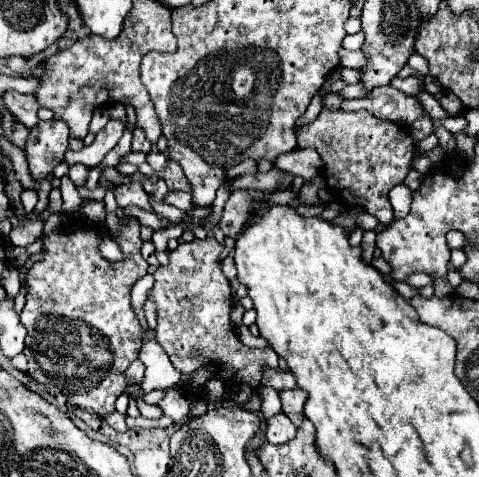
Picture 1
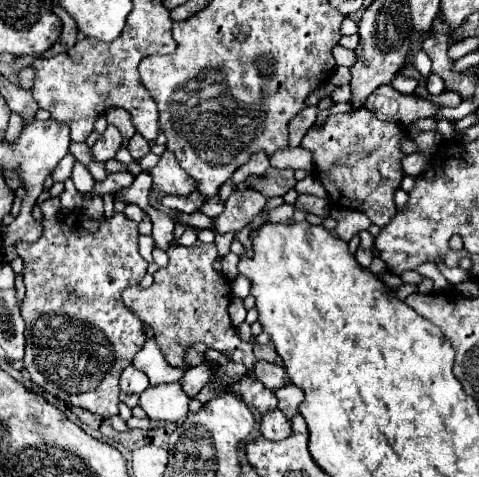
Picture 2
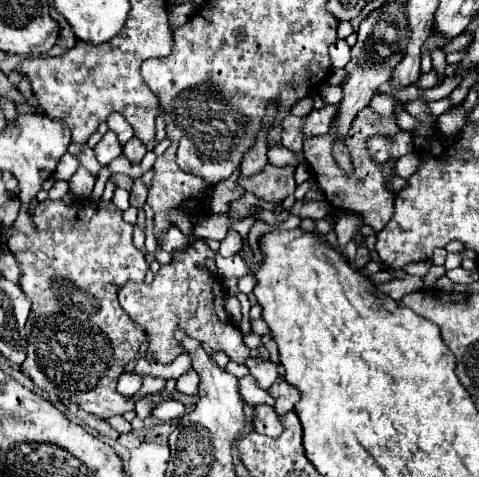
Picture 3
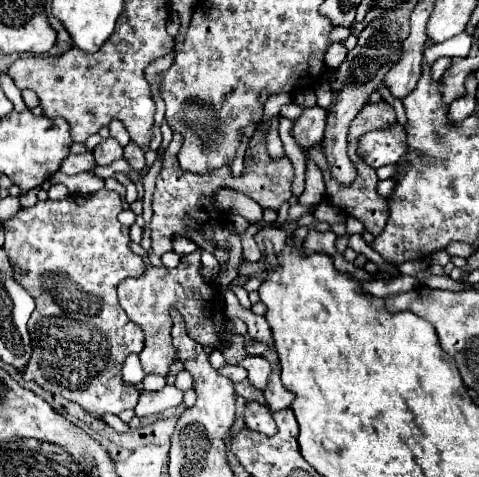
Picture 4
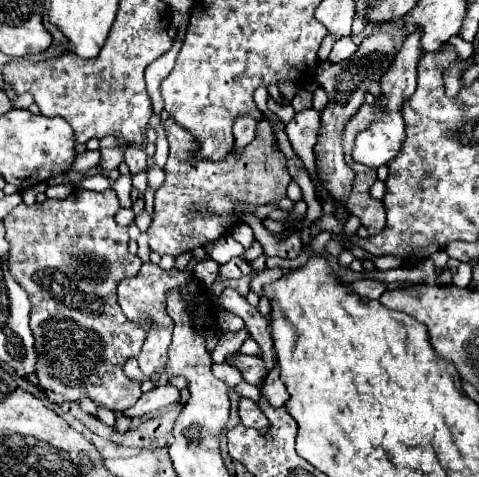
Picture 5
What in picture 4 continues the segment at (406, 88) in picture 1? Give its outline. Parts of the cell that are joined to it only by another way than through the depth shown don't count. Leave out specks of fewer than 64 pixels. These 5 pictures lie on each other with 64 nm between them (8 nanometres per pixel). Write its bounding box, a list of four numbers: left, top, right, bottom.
[431,57,451,81]

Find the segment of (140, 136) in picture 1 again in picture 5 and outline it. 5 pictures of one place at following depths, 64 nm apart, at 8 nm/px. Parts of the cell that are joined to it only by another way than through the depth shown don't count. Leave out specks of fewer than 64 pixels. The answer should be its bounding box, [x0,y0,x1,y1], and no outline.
[124,146,148,174]

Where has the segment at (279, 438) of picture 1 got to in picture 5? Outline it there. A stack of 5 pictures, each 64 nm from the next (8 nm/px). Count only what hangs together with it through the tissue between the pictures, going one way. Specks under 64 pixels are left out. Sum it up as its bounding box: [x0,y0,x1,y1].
[240,398,270,436]

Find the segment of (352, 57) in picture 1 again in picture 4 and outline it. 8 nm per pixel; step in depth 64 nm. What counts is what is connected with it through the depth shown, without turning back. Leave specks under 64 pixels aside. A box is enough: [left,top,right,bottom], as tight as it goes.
[326,42,348,68]

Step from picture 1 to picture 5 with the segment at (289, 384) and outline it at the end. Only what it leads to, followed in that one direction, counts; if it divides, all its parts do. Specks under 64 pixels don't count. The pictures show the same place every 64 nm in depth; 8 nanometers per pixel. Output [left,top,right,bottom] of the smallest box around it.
[234,354,268,386]

